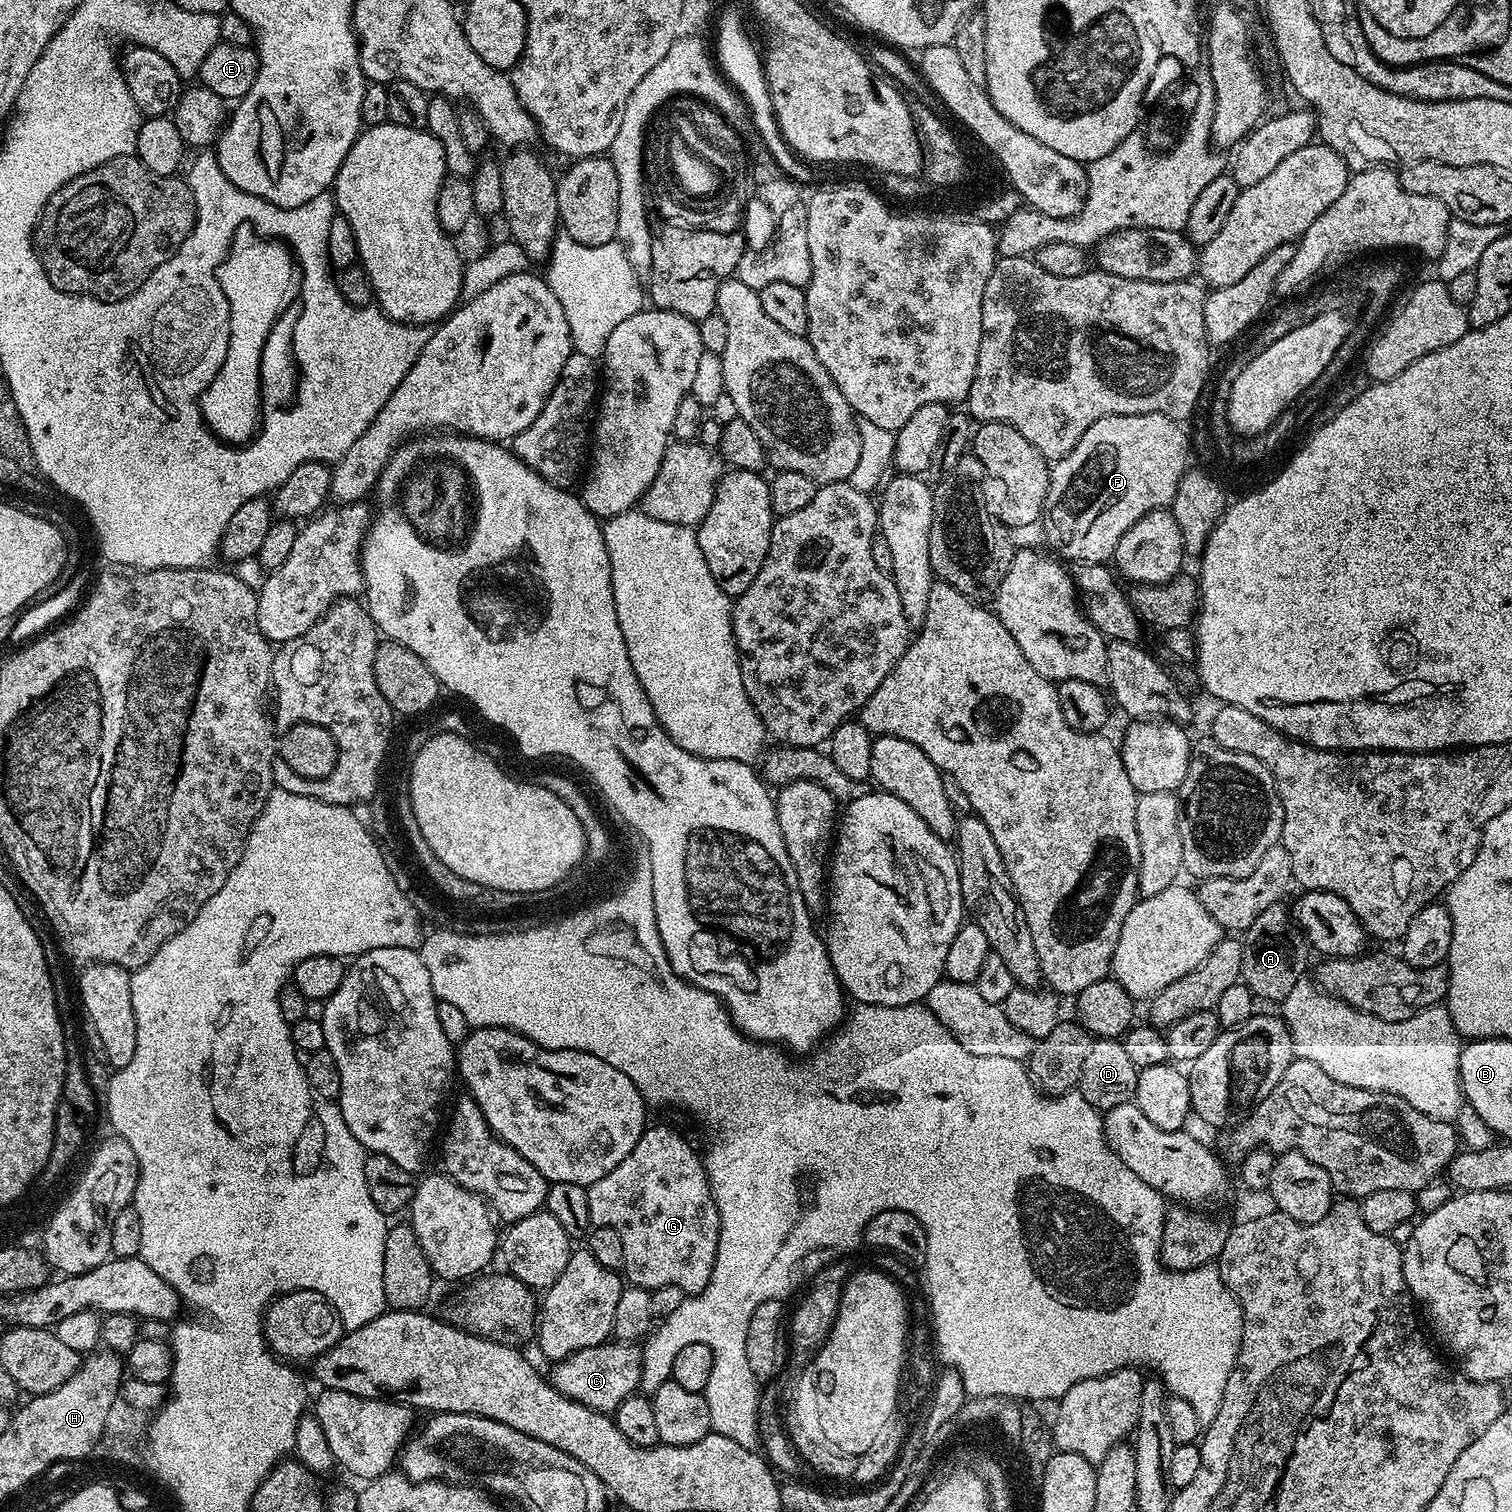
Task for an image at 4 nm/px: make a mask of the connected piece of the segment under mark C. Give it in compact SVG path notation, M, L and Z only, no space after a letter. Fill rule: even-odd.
M605 1342L598 1346L590 1346L586 1350L573 1352L562 1360L551 1365L550 1379L563 1396L574 1402L582 1402L582 1406L593 1408L599 1412L615 1413L616 1408L626 1397L633 1395L640 1387L640 1375L644 1369L642 1348L636 1342Z

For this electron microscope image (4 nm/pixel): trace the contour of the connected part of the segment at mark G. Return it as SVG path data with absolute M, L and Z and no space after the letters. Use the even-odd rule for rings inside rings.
M656 1124L653 1128L652 1125L645 1127L640 1141L634 1146L634 1150L630 1150L630 1154L626 1154L626 1158L622 1158L622 1162L618 1162L618 1166L614 1166L614 1170L610 1170L610 1174L598 1178L598 1182L587 1185L587 1189L590 1218L593 1225L598 1228L610 1226L610 1230L618 1230L618 1235L622 1237L622 1247L626 1253L626 1262L622 1272L623 1275L628 1275L627 1283L629 1285L649 1290L658 1286L678 1286L678 1290L682 1290L685 1294L695 1294L706 1290L706 1286L710 1282L710 1274L714 1274L714 1258L718 1254L720 1215L718 1214L716 1199L712 1196L712 1183L708 1181L708 1172L704 1169L701 1153L699 1151L696 1153L674 1129L667 1128L664 1124Z

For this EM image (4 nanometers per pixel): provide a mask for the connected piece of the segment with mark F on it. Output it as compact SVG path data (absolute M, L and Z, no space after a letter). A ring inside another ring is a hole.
M1162 414L1103 416L1078 438L1070 454L1051 465L1042 525L1065 561L1111 561L1122 534L1138 518L1171 505L1178 482L1189 467L1188 436L1180 428L1177 421Z

